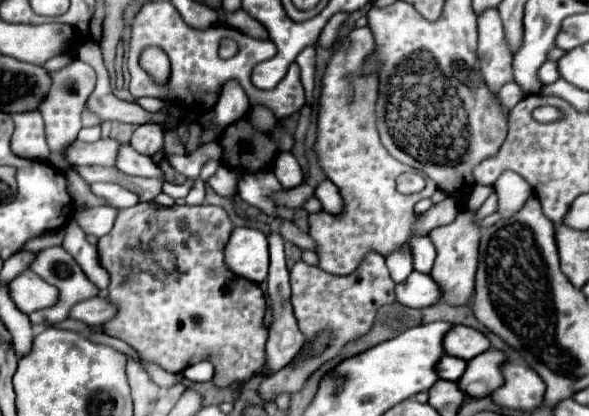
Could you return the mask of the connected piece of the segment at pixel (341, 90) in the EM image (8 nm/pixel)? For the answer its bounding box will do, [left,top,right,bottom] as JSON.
[309,26,459,276]

